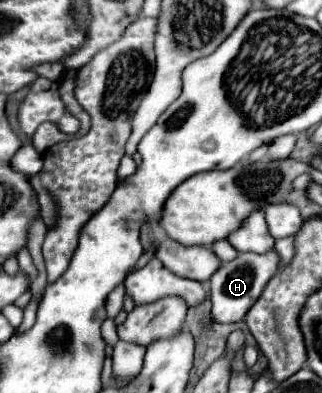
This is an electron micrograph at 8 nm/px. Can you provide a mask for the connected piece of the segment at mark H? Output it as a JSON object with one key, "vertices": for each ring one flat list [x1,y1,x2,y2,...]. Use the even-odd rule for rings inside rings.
{"vertices":[[275,250,267,254,239,254,233,262,223,264,209,280,209,298,211,298,211,320,219,324,233,324,245,318,249,308,257,302,263,292,263,286,279,270,279,256]]}

